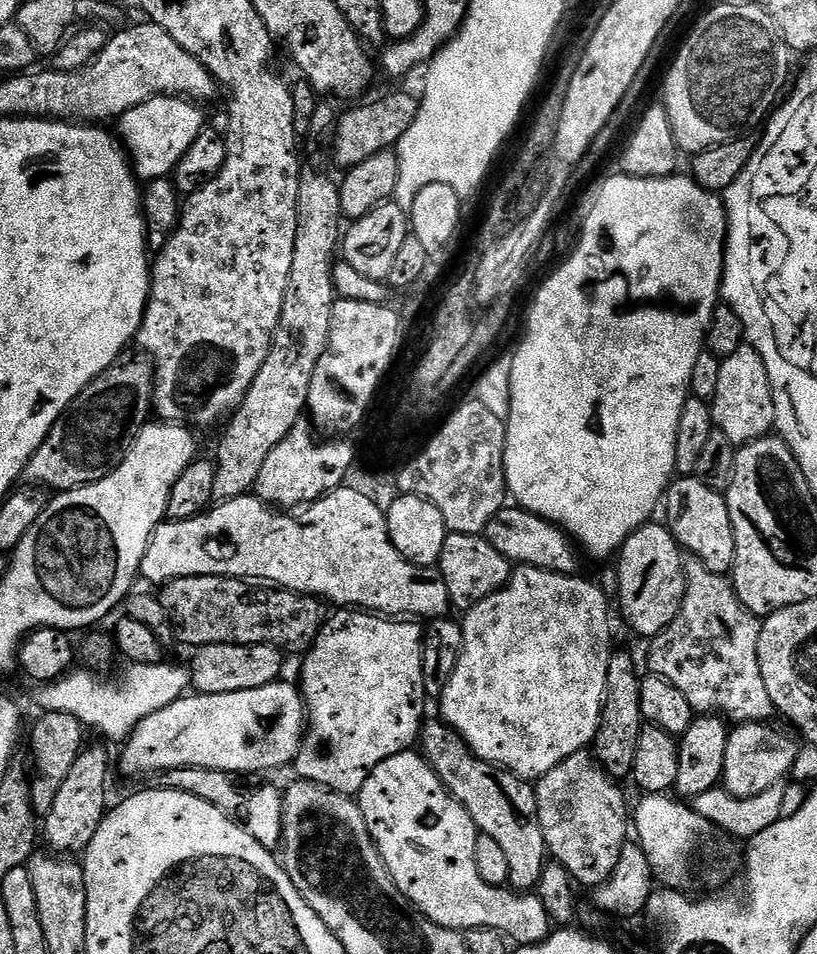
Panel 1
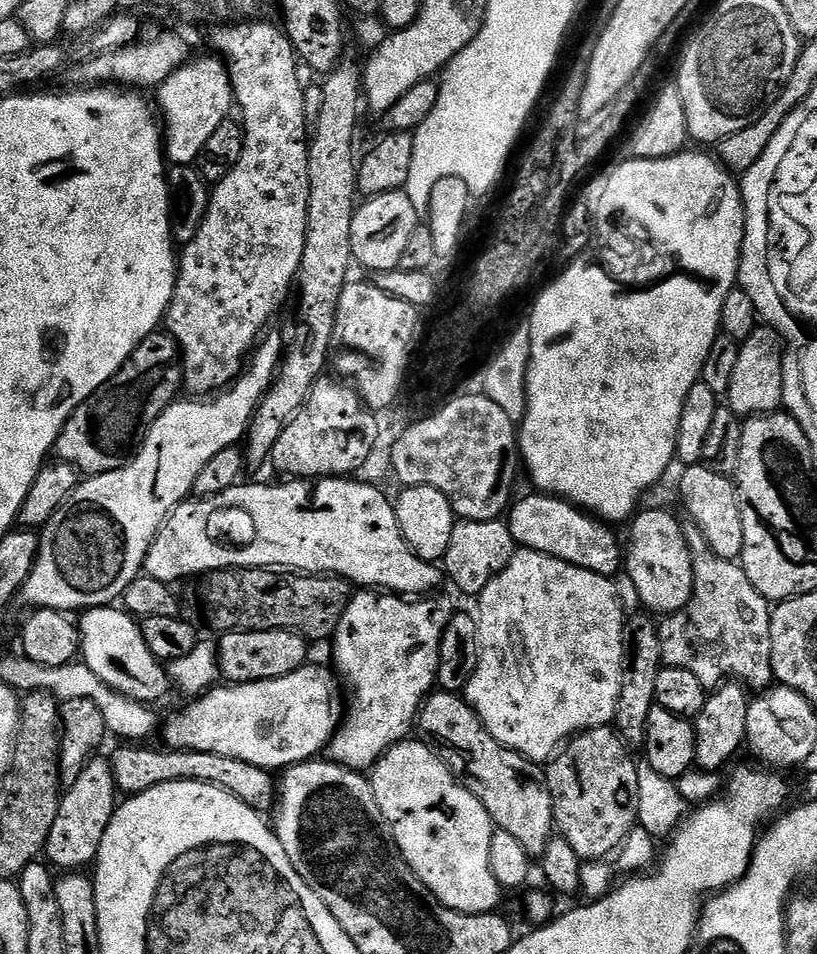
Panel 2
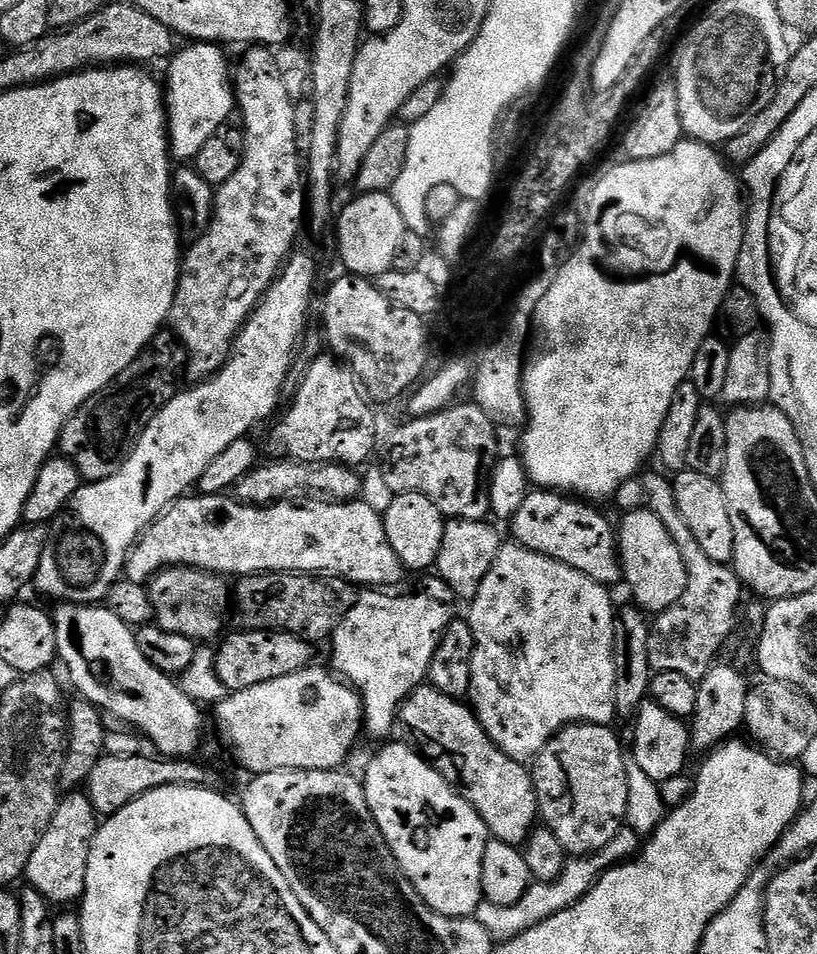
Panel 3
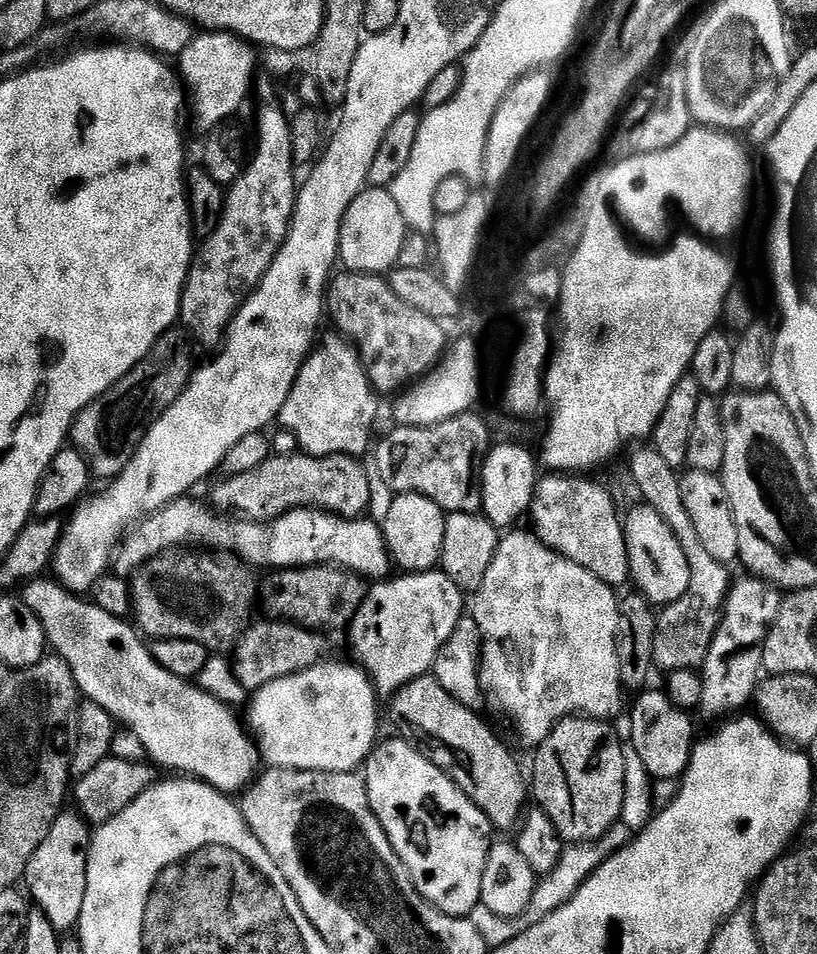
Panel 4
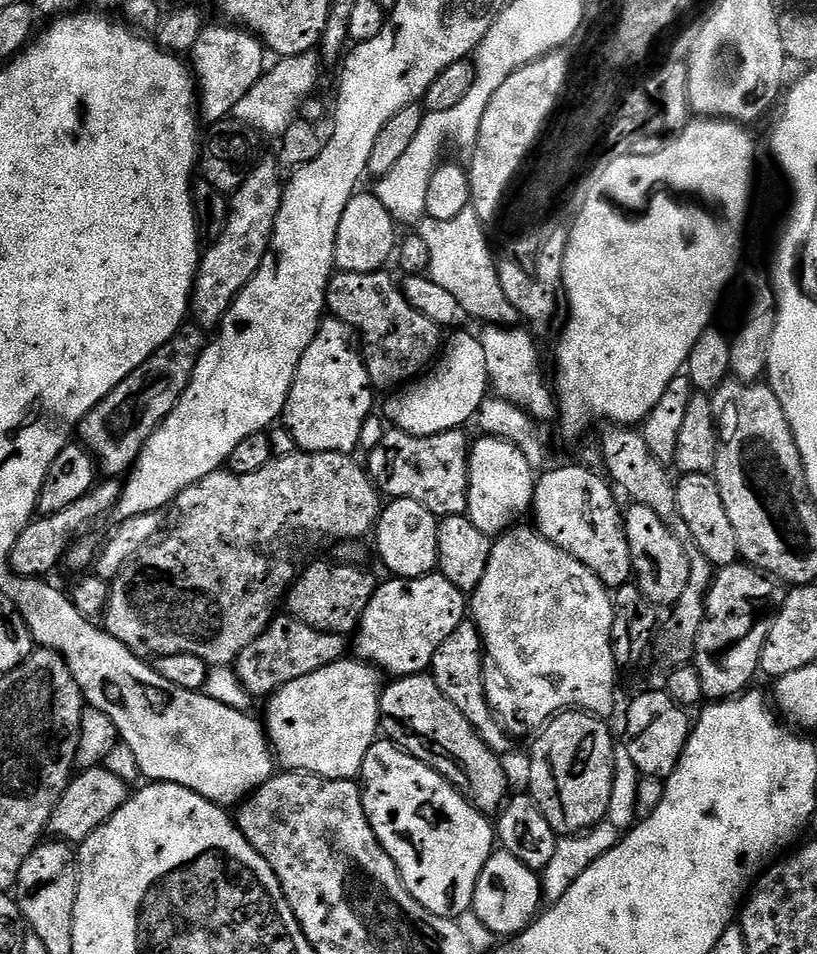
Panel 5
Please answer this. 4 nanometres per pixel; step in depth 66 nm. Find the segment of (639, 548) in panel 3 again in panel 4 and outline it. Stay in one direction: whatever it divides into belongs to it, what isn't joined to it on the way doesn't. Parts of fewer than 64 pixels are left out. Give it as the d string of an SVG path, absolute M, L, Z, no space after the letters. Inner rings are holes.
M637 503L637 508L632 508L623 517L624 537L626 550L629 552L630 580L637 584L639 595L646 597L653 606L667 606L678 602L682 594L686 594L686 586L690 586L690 562L686 562L686 553L682 551L682 542L666 526L662 514L651 508L649 504Z

